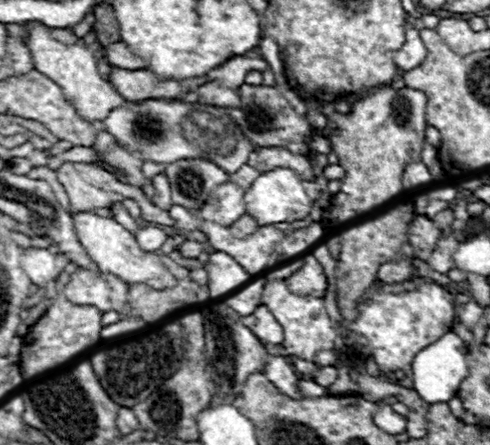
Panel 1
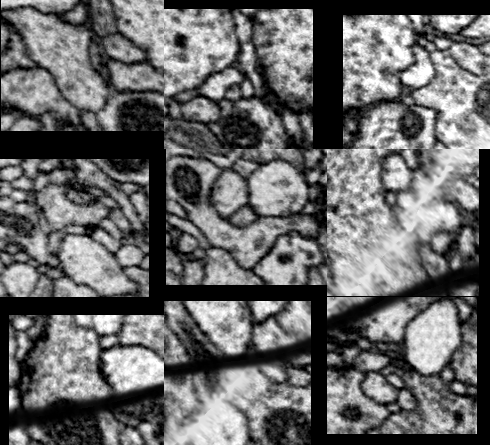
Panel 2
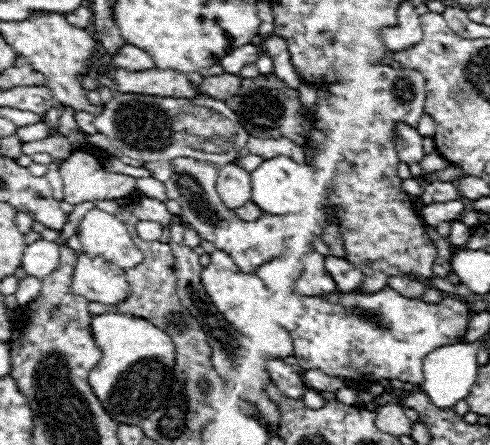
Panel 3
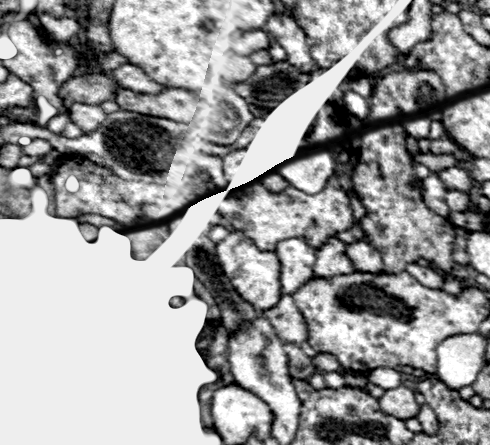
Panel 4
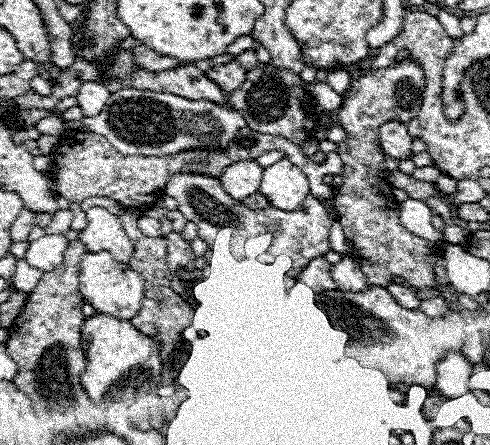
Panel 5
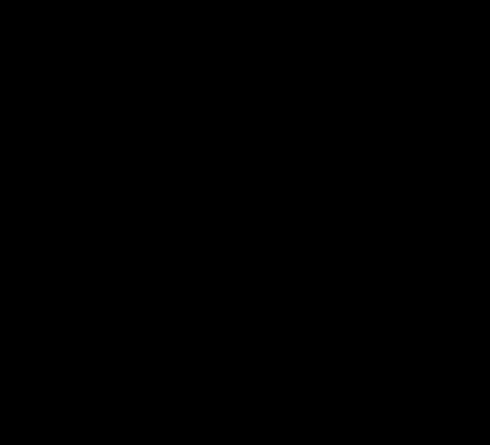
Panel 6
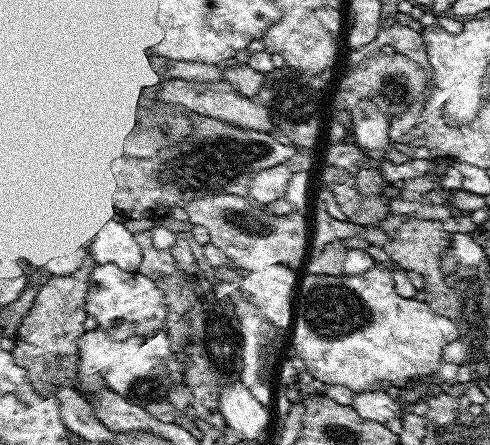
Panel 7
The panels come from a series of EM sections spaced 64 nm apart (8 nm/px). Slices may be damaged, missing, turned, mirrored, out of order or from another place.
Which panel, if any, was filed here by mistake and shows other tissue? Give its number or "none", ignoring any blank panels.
none

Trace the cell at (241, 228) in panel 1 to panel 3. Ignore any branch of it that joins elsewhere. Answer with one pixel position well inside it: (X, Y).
(251, 212)

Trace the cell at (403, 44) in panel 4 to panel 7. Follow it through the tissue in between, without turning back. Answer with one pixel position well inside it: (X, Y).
(364, 4)

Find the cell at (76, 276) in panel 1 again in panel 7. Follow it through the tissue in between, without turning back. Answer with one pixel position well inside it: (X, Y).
(127, 305)

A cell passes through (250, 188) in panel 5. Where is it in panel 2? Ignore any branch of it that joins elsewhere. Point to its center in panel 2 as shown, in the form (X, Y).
(231, 193)

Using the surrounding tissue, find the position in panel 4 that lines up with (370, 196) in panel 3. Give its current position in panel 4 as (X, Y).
(386, 183)

